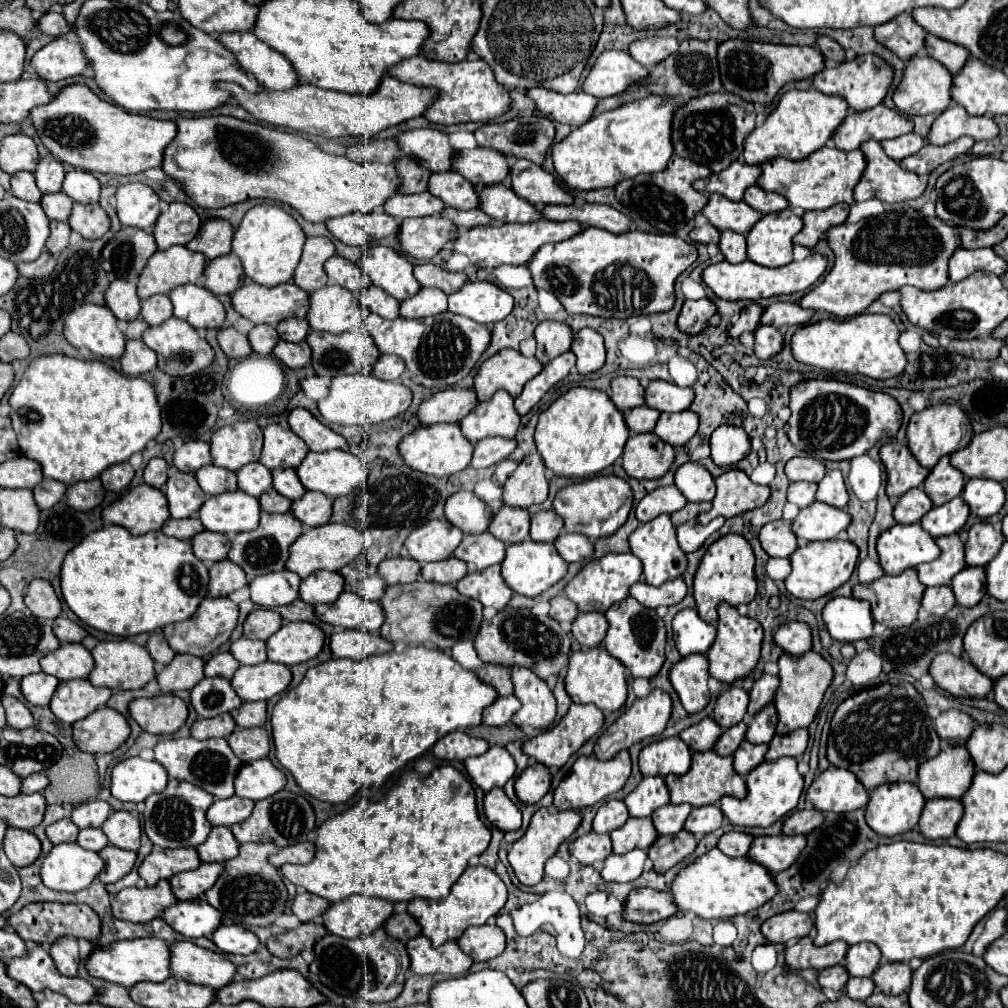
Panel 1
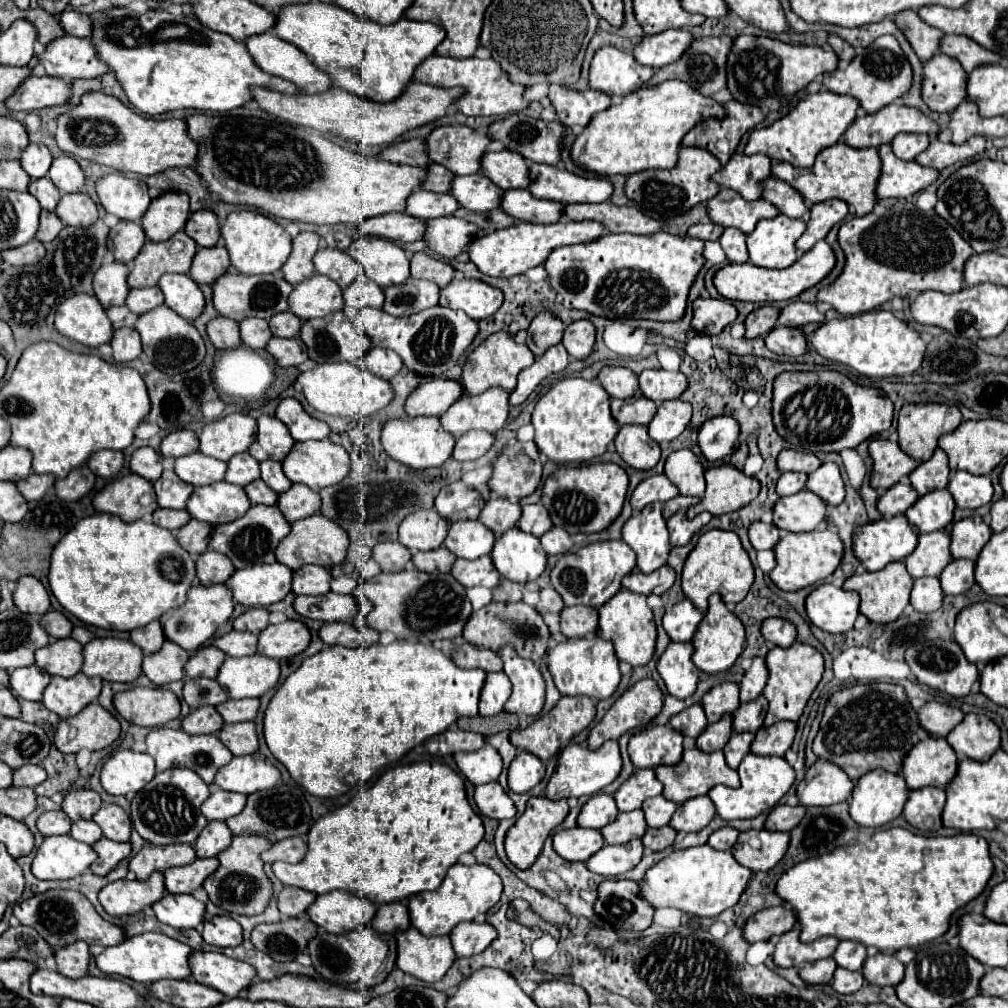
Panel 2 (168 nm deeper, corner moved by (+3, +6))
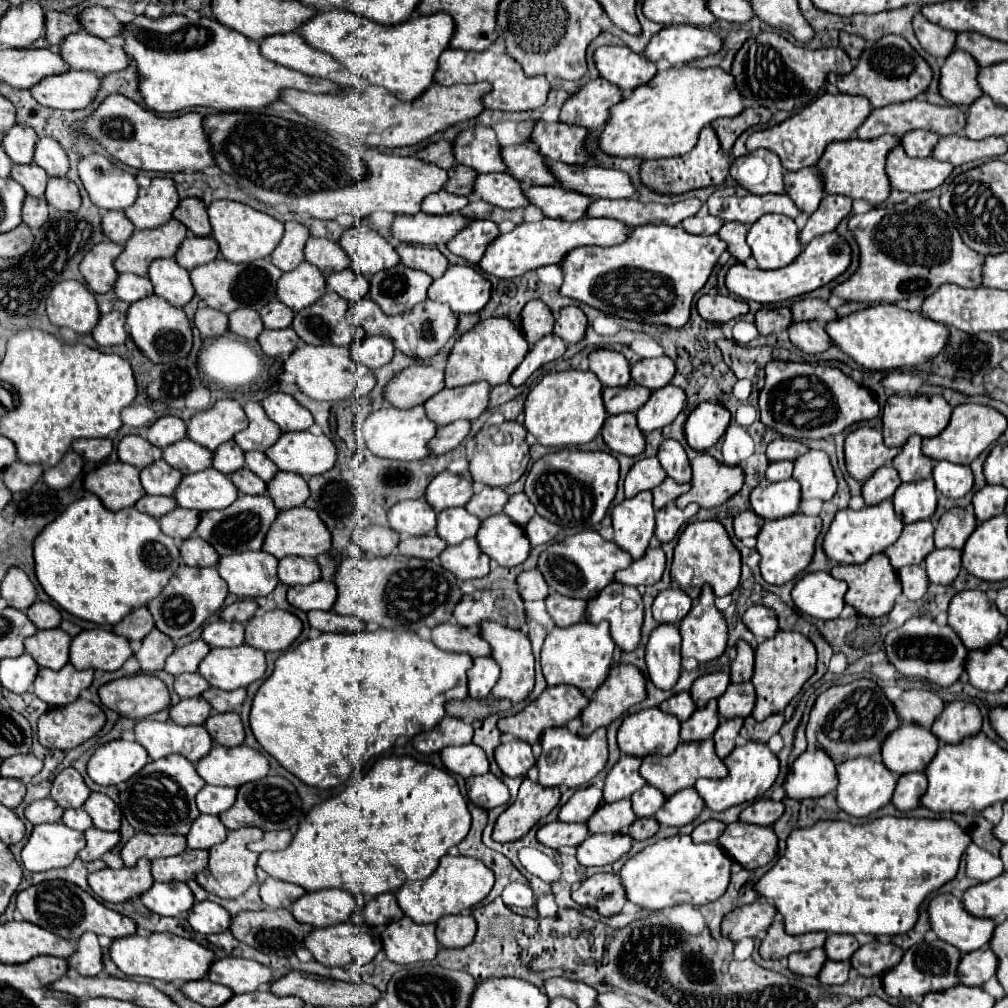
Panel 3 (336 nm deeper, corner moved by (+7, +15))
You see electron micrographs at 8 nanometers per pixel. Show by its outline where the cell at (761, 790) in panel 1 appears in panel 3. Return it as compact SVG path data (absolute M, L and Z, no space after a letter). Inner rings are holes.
M748 741L742 747L734 747L734 751L724 759L724 765L728 769L728 777L724 777L724 779L700 779L694 785L694 789L702 797L704 805L712 811L724 811L724 809L740 805L740 803L756 801L772 787L772 783L778 777L776 755L768 749L766 743L758 743L758 741Z

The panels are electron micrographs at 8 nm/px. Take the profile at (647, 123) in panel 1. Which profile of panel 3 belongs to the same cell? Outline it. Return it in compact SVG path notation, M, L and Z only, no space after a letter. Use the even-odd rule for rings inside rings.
M690 65L670 67L658 71L656 77L638 87L632 97L614 105L610 121L602 131L600 147L604 153L616 157L680 157L694 149L702 127L720 117L736 117L744 109L742 95L728 71L716 67L698 69Z

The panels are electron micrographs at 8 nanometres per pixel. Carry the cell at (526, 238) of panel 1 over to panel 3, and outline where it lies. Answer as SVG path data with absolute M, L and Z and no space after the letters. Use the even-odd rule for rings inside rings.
M544 217L538 223L522 223L514 231L500 235L490 249L484 253L484 259L480 261L482 271L502 277L502 279L512 279L512 277L522 277L528 271L534 271L538 267L546 265L558 265L572 249L584 247L584 245L600 245L600 247L612 247L620 245L628 239L632 233L632 227L624 225L622 221L616 219L590 219L584 217L582 221L562 221L562 219L548 219Z

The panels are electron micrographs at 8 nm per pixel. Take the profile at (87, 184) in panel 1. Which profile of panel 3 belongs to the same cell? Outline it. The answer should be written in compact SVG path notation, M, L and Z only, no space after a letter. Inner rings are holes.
M40 137L34 149L34 163L40 165L48 177L66 177L68 157L60 143L52 137Z

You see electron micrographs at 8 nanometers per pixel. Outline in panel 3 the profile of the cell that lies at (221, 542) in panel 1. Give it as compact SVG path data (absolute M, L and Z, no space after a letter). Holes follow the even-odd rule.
M176 507L174 511L162 515L158 521L160 521L160 529L180 543L194 535L198 521L200 521L200 513L192 511L192 509Z

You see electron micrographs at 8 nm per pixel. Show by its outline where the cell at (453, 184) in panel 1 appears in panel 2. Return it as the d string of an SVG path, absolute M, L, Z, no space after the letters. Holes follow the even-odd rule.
M482 174L456 176L450 184L450 194L458 200L460 206L472 212L488 212L500 206L500 188L494 186Z

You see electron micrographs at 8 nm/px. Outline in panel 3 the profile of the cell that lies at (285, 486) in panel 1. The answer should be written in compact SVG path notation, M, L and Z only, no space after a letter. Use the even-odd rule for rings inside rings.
M248 451L248 453L246 453L246 465L248 465L264 483L268 483L268 481L274 477L274 473L278 471L278 467L276 467L262 451Z

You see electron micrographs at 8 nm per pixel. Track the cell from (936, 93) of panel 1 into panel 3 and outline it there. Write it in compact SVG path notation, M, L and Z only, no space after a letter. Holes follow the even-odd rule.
M952 51L942 65L940 77L940 95L954 105L972 105L978 97L982 97L982 89L978 87L978 63L966 51Z

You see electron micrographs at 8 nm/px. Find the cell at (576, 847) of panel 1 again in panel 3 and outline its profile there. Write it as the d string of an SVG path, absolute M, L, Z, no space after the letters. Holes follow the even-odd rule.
M562 821L546 823L536 831L538 843L542 843L546 847L552 847L552 849L560 849L564 845L578 847L586 837L588 837L588 827L586 825L562 823Z

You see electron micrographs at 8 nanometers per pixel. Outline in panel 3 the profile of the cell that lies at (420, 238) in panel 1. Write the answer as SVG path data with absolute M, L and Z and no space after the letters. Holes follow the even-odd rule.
M480 219L470 223L470 227L466 227L462 233L458 233L454 237L454 241L450 241L450 245L446 245L454 255L464 257L468 263L478 265L478 261L484 257L486 247L494 241L494 237L500 235L500 229L494 221L488 219Z

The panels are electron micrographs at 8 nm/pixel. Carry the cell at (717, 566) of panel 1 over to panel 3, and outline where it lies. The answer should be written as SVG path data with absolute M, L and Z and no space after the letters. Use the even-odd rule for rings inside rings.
M694 521L694 523L686 525L686 529L682 531L682 535L674 547L672 571L676 571L680 565L686 565L694 571L692 581L682 587L682 591L688 593L692 599L698 599L704 583L708 583L714 589L716 597L732 593L740 583L742 557L740 557L738 549L732 545L722 523L718 523L718 521Z

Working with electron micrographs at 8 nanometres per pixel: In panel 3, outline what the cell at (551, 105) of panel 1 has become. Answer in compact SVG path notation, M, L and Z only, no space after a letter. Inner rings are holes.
M592 79L564 103L560 121L586 129L604 127L610 119L610 107L620 101L622 93L614 83L606 79Z

